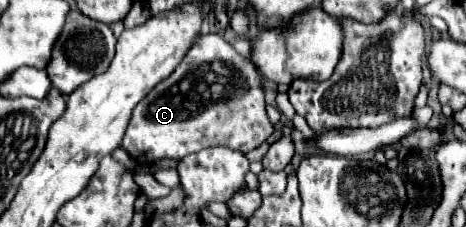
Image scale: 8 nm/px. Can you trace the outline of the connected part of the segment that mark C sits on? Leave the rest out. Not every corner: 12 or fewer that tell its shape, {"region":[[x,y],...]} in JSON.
{"region":[[199,34],[133,110],[139,164],[273,134],[257,68]]}

